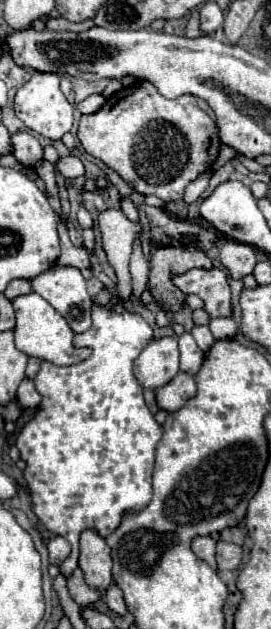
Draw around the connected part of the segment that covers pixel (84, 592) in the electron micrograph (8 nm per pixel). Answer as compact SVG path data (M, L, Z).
M75 568L71 578L67 578L67 588L69 588L69 596L81 606L89 606L89 604L95 604L99 598L101 598L101 592L95 590L95 588L89 588L83 580L83 572L81 568Z

